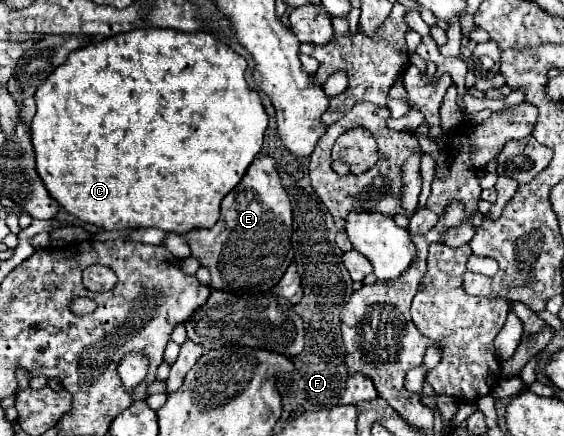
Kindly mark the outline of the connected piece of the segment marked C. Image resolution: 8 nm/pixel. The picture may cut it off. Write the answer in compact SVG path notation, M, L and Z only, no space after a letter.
M136 29L132 33L120 33L120 37L108 37L108 41L96 41L84 49L72 51L66 63L56 67L34 95L36 115L30 125L32 145L38 159L38 175L42 177L52 199L56 199L66 211L70 211L80 221L102 229L122 231L158 227L168 233L186 235L192 229L212 227L220 217L220 201L234 189L234 185L242 179L252 159L262 149L262 139L268 125L268 115L258 93L250 89L244 79L246 67L248 63L244 61L244 57L234 53L212 33L204 31L184 33L176 29Z

